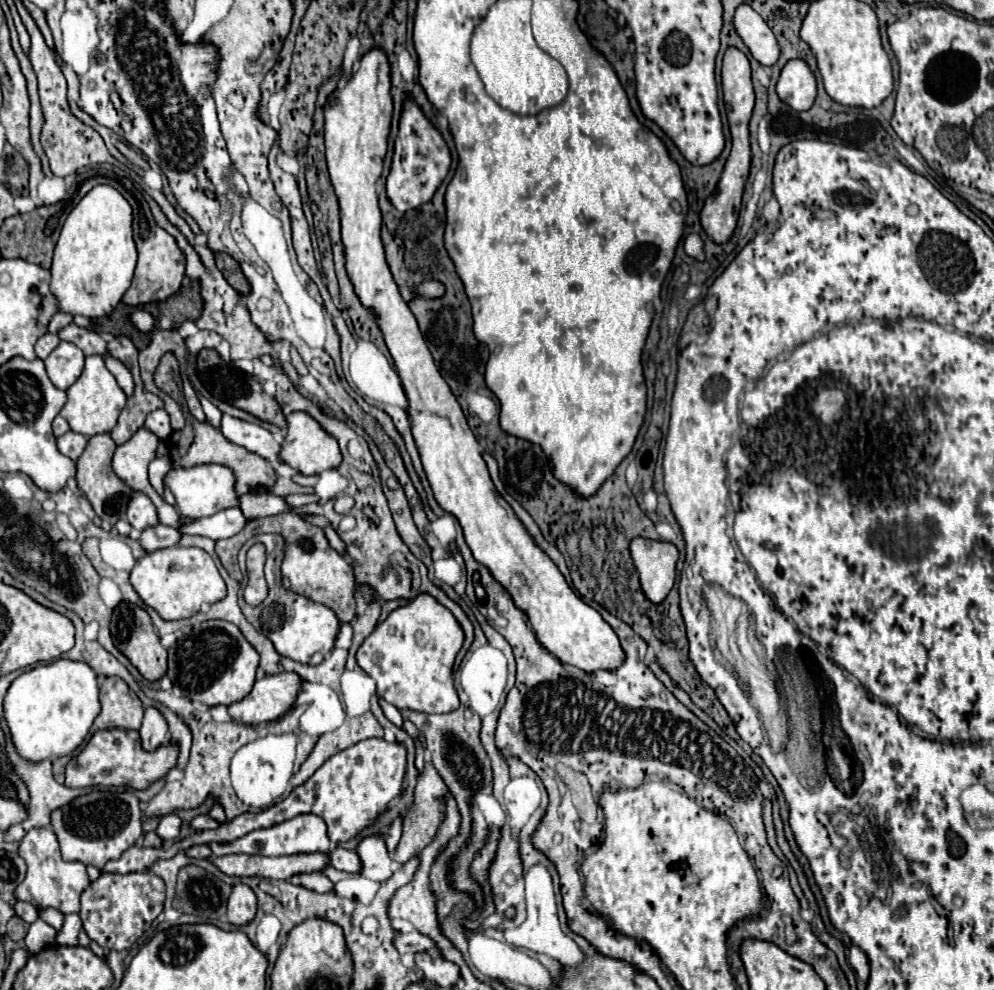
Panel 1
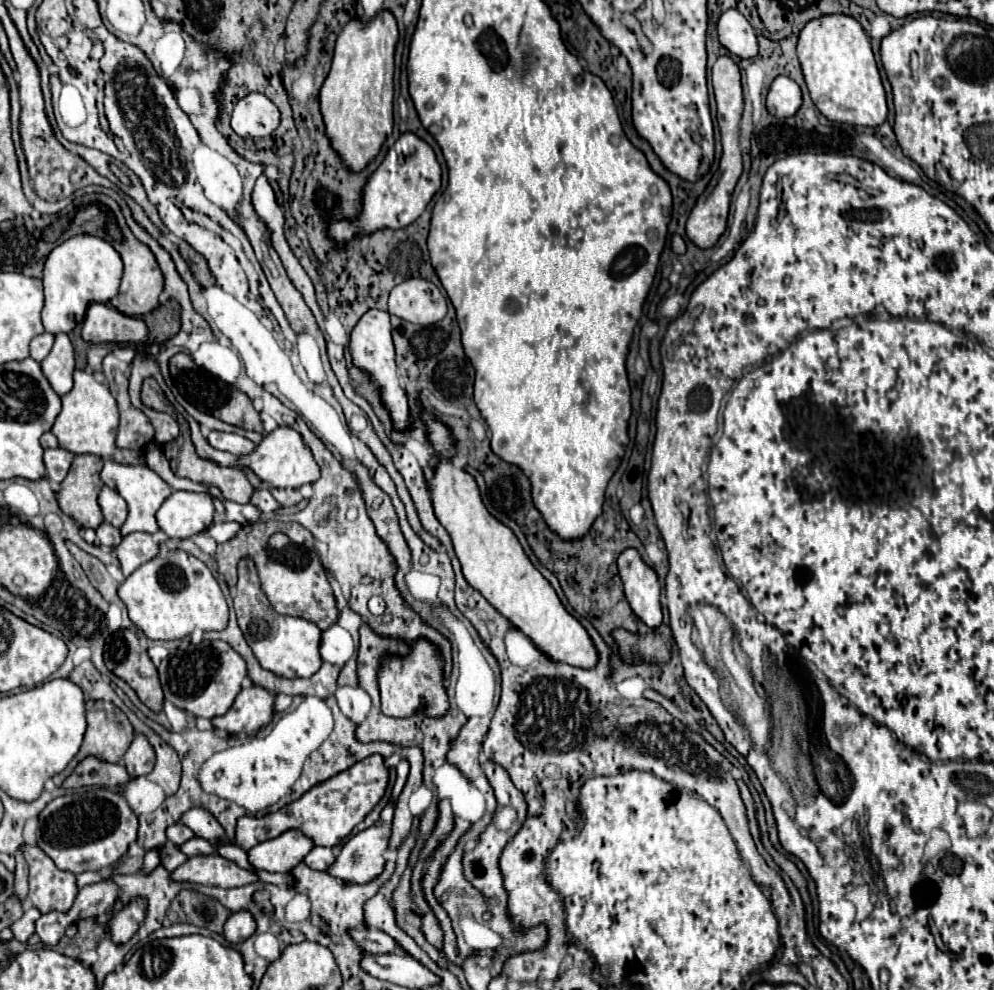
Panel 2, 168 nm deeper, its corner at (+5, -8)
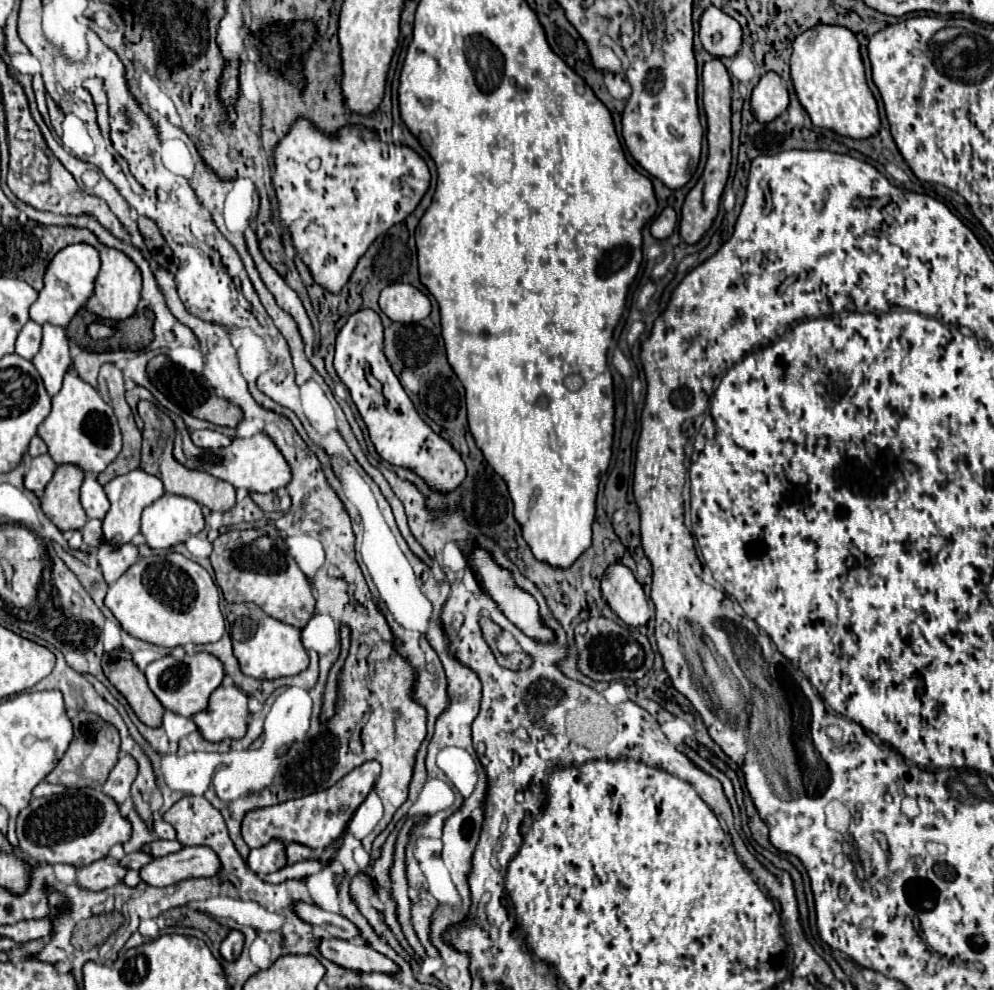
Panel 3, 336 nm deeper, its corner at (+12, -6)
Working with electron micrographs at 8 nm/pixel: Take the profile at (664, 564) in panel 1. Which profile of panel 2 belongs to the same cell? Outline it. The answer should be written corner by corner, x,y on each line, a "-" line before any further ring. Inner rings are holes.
625,549
619,559
619,575
623,581
625,597
633,609
633,613
649,627
659,627
661,613
661,587
659,577
653,567
649,567
637,549

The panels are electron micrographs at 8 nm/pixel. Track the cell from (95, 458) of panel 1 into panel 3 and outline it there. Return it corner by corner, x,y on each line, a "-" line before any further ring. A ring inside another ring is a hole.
60,465
50,479
40,505
46,517
60,531
82,529
86,523
84,509
80,505
80,485
84,481
84,473
74,465

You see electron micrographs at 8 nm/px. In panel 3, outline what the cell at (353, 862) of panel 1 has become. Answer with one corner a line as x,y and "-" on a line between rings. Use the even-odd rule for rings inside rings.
288,843
286,845
286,861
288,861
288,865
294,865
298,861
308,859
310,853
312,853
312,849
310,847
304,847
300,843

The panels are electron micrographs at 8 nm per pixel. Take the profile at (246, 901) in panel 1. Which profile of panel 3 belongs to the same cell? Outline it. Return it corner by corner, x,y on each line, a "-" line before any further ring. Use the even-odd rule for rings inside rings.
230,931
228,937
222,941
220,955
226,961
236,961
240,957
240,953
242,953
242,947
244,947
244,935
240,931

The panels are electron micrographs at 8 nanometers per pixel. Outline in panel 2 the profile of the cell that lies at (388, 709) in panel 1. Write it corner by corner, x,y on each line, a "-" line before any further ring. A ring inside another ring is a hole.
402,759
396,768
396,781
393,786
392,795
389,801
389,805
381,811
381,819
377,825
353,835
345,845
343,845
343,851
337,855
335,863
331,865
331,869
327,871
329,875
337,877
337,879
343,879
343,881
349,881
349,883
357,883
357,885
363,885
367,881
373,881
375,877
381,875
381,871
385,869
385,857
383,853
389,849
389,837
391,837
391,825
394,815
393,801
397,798
407,779
409,773
409,763

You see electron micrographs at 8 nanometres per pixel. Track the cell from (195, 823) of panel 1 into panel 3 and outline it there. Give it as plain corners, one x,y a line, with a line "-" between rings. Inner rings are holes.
156,819
154,821
154,833
158,835
158,839
176,839
176,831
170,823
162,821
162,819

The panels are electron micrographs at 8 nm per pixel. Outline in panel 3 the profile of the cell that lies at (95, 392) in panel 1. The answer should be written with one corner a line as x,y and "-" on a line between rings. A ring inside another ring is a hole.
68,373
62,389
52,397
52,411
38,427
38,437
48,445
48,453
56,465
76,465
84,473
102,473
114,461
114,447
122,447
122,435
114,411
100,393

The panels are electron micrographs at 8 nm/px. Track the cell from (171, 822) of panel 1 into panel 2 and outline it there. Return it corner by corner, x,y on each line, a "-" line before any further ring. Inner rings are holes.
161,847
149,849
149,851
145,853
145,863
143,863
143,871
145,871
145,873
153,871
153,869
155,869
155,867
161,863
161,857
159,857
159,853
161,853

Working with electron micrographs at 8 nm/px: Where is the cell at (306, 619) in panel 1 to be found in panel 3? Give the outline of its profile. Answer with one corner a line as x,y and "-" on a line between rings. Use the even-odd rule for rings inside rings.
252,603
228,605
226,619
232,621
230,639
234,645
234,655
244,675
254,679
278,679
278,677
298,675
308,667
308,653
302,647
300,629
286,625
278,619
272,619

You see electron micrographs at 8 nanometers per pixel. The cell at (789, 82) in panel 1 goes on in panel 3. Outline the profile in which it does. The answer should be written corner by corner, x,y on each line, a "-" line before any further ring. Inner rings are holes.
772,71
766,73
752,91
752,99
750,99
752,115
760,123
770,123
780,113
784,113
786,107
788,107
786,83
780,79
778,73

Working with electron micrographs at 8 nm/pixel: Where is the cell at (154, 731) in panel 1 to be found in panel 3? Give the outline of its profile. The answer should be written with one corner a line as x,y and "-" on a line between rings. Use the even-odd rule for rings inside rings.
122,753
116,767
110,771
110,777
108,781
104,783
102,791
116,803
116,805
122,805
126,801
126,797
130,795
130,787
136,779
136,771
138,771
138,765
136,761

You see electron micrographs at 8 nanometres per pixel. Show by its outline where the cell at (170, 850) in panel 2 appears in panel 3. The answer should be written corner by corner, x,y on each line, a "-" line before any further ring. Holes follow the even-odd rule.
136,851
136,853
124,855
124,859
120,859
120,865
126,867
126,869
140,869
140,867
144,867
148,861
152,861
152,855
142,853
142,851

